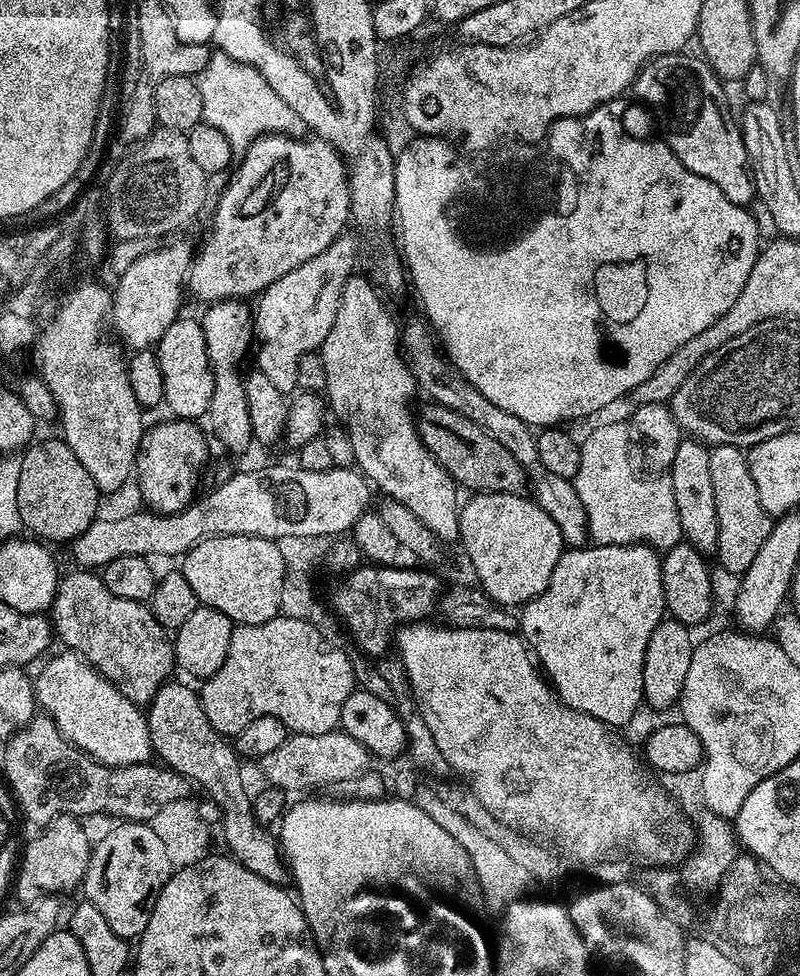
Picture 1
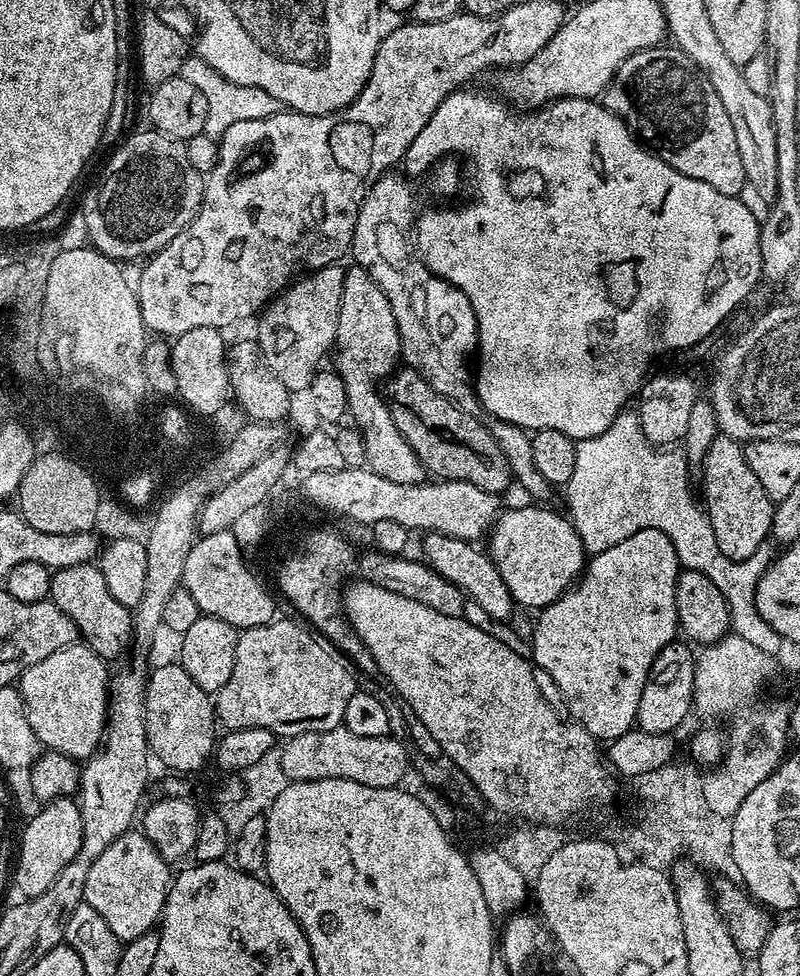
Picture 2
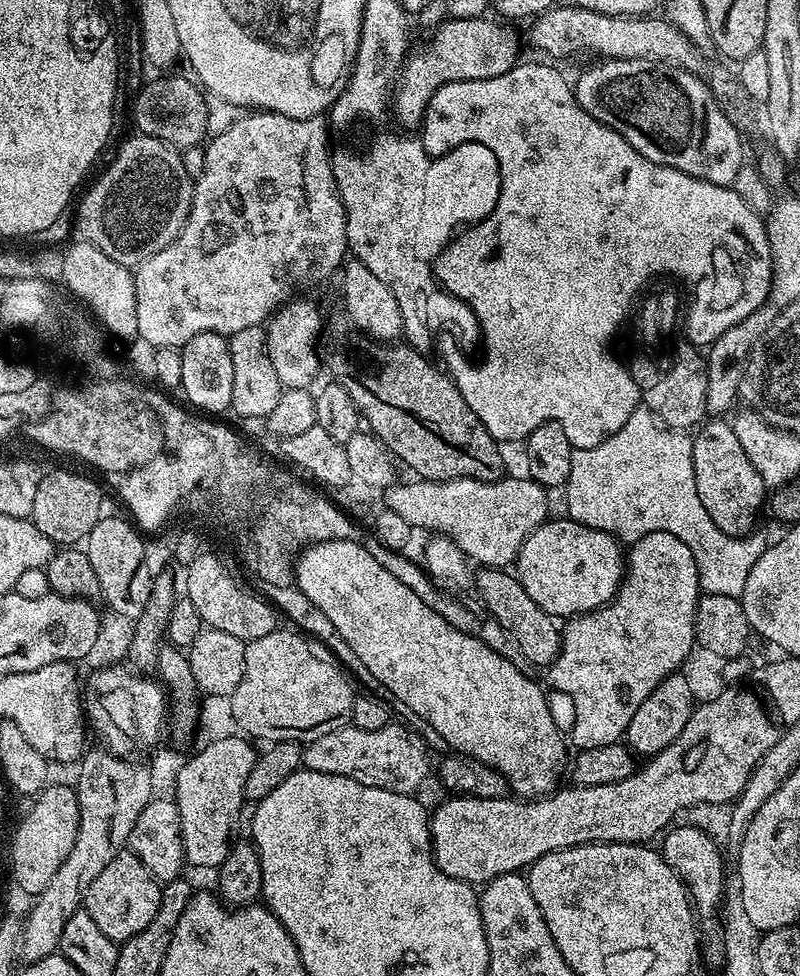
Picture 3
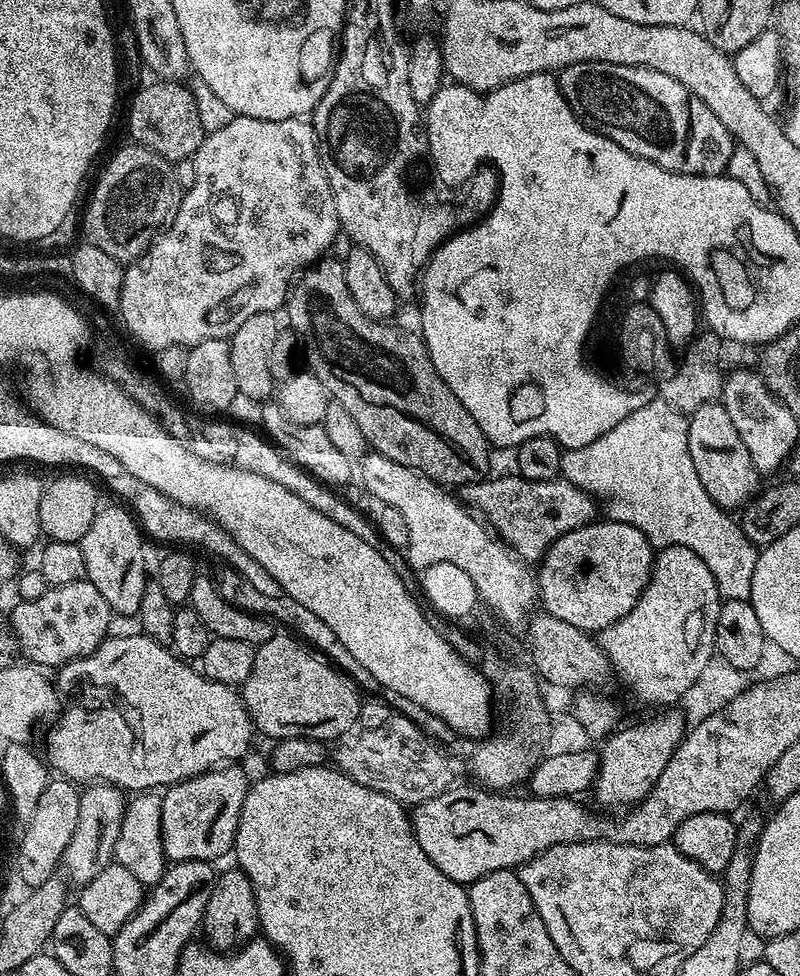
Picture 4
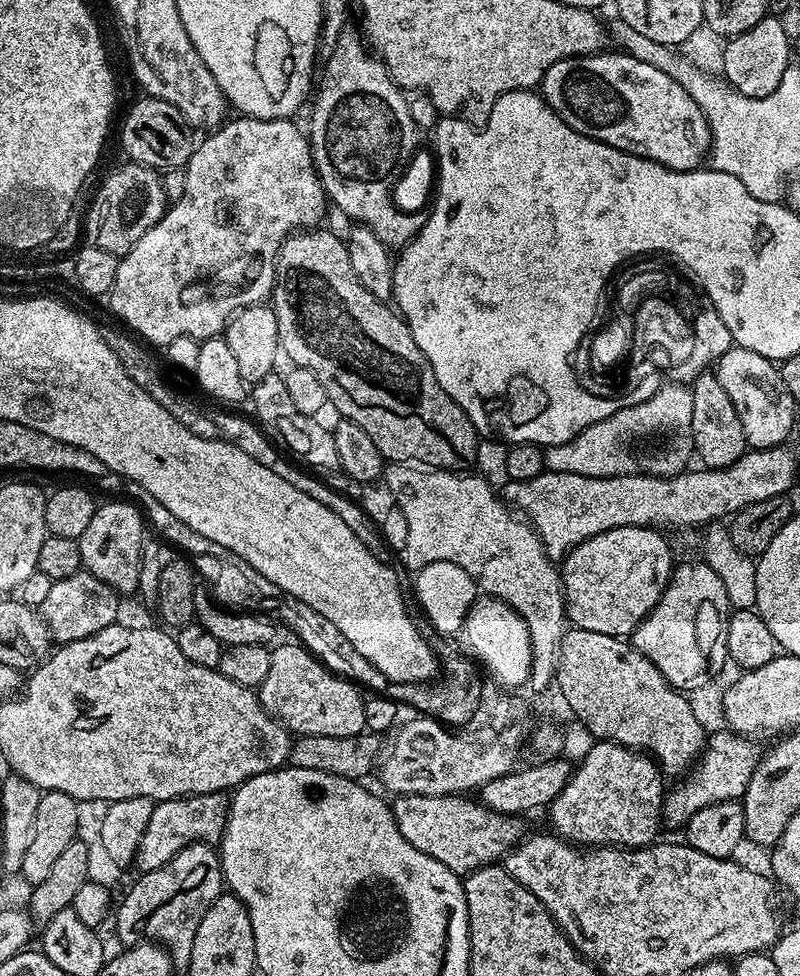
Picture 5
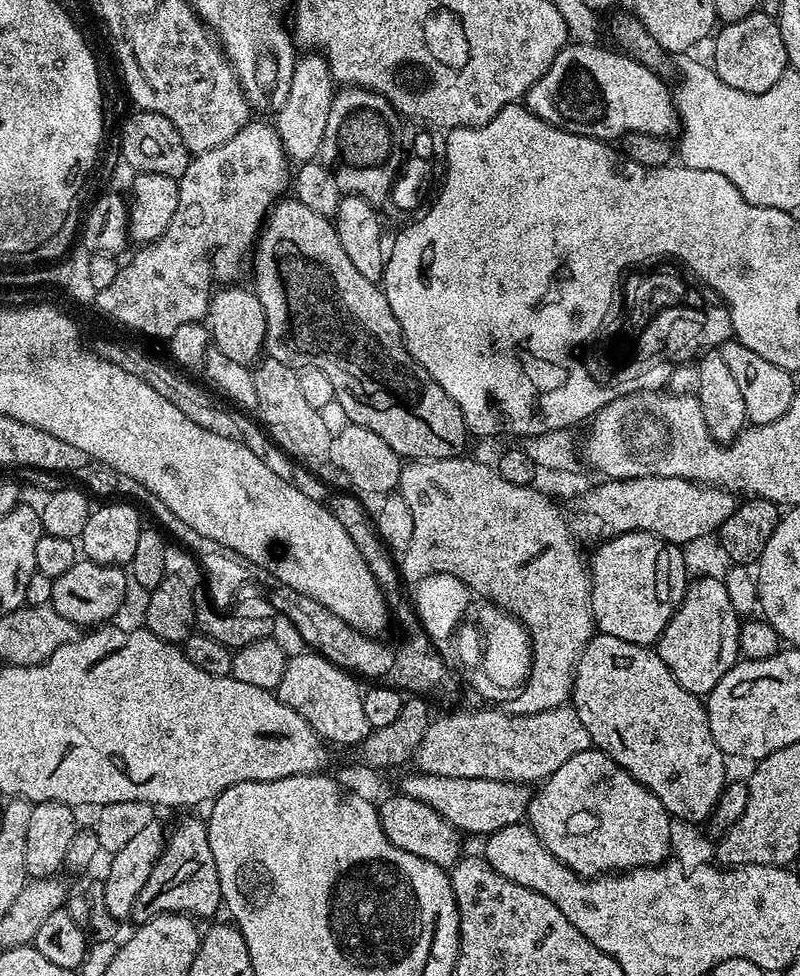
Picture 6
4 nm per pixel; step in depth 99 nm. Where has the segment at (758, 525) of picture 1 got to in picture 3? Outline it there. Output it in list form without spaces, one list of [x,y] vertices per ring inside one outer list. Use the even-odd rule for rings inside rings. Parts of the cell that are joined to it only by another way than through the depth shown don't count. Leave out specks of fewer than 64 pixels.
[[[712,418],[701,423],[692,436],[692,453],[698,498],[702,498],[706,514],[714,518],[714,526],[731,536],[749,535],[757,527],[756,515],[760,507],[763,504],[765,507],[766,489],[762,474],[750,466],[750,458],[746,458],[746,450],[742,450],[731,423],[724,418]]]

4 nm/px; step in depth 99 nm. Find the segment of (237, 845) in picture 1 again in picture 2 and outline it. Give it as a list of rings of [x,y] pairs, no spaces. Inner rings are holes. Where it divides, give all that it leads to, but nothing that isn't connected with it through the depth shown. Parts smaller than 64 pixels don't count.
[[[178,662],[160,664],[149,671],[144,691],[144,725],[149,753],[173,768],[173,773],[196,772],[213,759],[218,743],[216,705],[210,693],[202,690]]]

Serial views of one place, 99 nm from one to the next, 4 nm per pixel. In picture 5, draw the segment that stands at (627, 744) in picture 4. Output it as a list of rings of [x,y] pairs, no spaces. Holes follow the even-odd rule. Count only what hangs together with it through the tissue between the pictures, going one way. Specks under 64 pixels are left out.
[[[610,740],[596,742],[588,754],[575,765],[570,779],[566,786],[554,799],[547,809],[546,815],[552,819],[551,831],[560,839],[571,842],[576,846],[611,846],[613,848],[644,848],[657,839],[656,831],[662,828],[662,809],[664,807],[664,797],[666,795],[665,777],[662,775],[659,764],[652,759],[647,752],[641,752],[634,748],[627,748],[621,744],[613,744]]]

